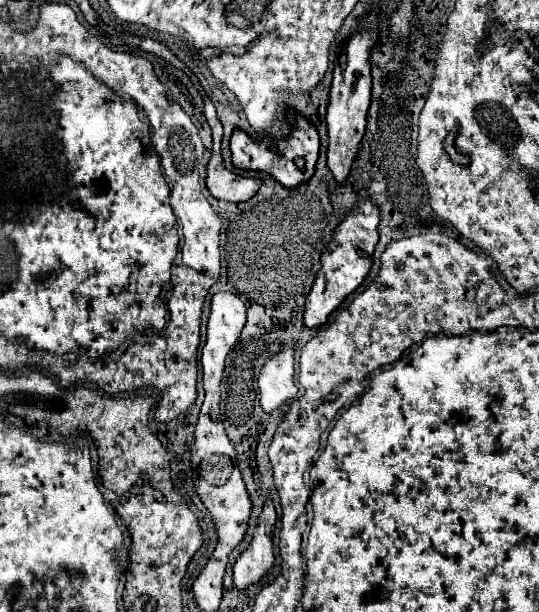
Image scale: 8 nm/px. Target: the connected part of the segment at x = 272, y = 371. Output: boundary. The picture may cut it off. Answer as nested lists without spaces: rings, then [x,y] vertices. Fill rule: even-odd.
[[[286,346],[272,358],[268,358],[258,376],[260,404],[264,412],[278,410],[286,400],[294,398],[298,388],[294,386],[294,348]]]

